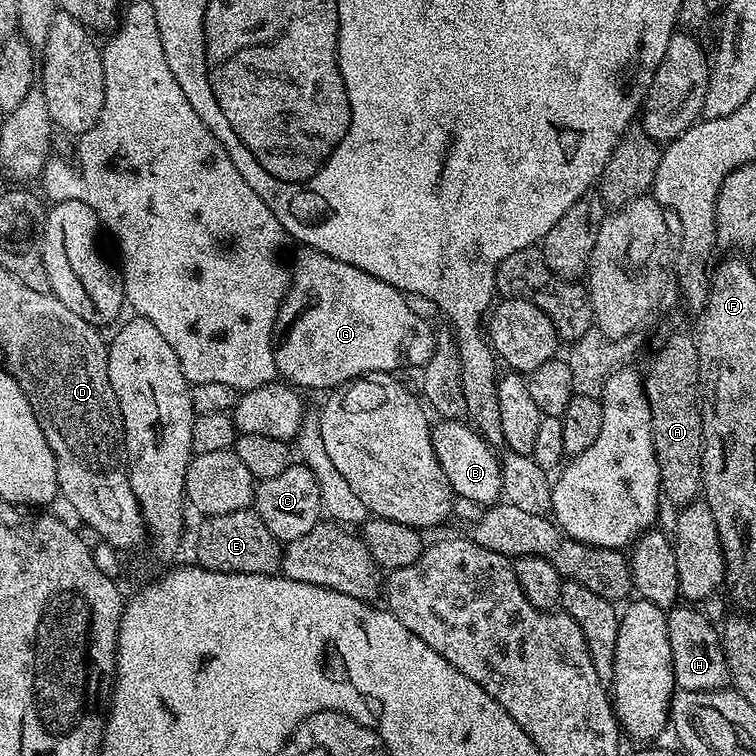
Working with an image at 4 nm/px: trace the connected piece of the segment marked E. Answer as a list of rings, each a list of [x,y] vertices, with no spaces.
[[[252,508],[234,510],[230,514],[218,514],[217,516],[206,516],[199,521],[200,529],[196,532],[196,557],[195,563],[206,570],[215,572],[233,572],[234,574],[266,574],[274,576],[280,572],[280,562],[283,558],[284,548],[274,534],[266,527],[266,522]]]

